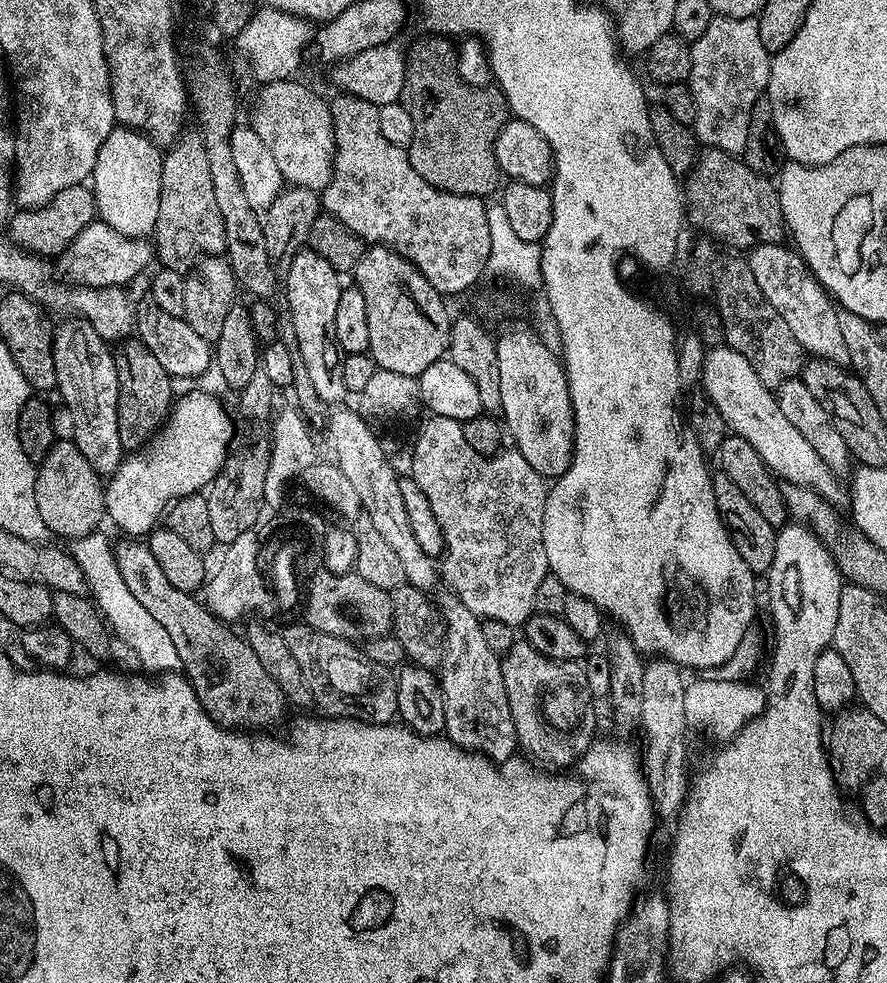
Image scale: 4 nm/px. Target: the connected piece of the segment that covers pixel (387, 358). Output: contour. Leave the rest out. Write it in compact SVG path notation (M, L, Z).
M368 246L354 270L355 276L355 287L360 288L362 298L366 298L366 323L370 325L368 352L377 369L419 378L426 366L434 366L434 362L445 359L453 317L448 316L448 308L444 305L447 304L445 297L434 290L430 282L426 282L426 278L410 261L389 248Z

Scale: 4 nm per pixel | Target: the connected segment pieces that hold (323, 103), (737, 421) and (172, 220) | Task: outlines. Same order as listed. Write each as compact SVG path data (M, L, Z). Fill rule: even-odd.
M275 80L261 87L250 126L266 142L285 182L320 194L332 180L332 155L336 153L332 110L327 99L294 81Z
M727 346L709 347L705 351L701 381L703 395L718 406L718 414L722 414L729 433L746 438L746 442L758 450L762 462L766 462L769 470L781 481L792 486L807 486L833 506L849 503L850 492L845 481L833 474L830 466L818 458L818 450L814 450L814 446L802 438L790 418L782 415L782 406L778 406L775 391L767 388L762 378L754 374L754 366L750 366L750 362L742 358L738 350Z
M185 130L163 153L162 194L154 233L154 252L159 263L176 272L187 273L192 260L221 255L226 249L226 226L210 182L210 161L199 131Z

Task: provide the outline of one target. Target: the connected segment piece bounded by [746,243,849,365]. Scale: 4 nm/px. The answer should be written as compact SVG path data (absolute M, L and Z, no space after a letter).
M783 243L763 244L747 253L750 274L754 274L758 290L762 290L764 301L782 314L786 326L790 326L794 338L798 338L809 357L847 365L848 351L846 342L842 340L842 329L838 327L837 305L818 283L799 252L784 247Z

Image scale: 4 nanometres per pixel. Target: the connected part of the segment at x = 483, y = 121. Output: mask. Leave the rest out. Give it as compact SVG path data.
M435 34L423 38L407 49L404 89L400 92L406 114L414 118L414 138L406 149L410 166L430 186L463 196L488 198L502 184L494 146L502 126L510 118L508 103L495 87L467 84L460 77L456 69L458 52L451 39Z

